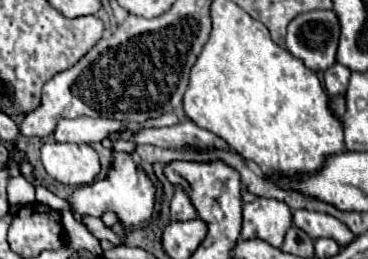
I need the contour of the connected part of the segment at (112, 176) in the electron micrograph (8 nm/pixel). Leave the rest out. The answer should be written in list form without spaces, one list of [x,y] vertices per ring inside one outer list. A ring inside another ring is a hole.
[[[114,153],[114,161],[112,167],[108,171],[108,177],[102,181],[96,181],[88,187],[78,187],[72,197],[70,203],[74,207],[74,215],[80,219],[82,215],[94,215],[94,217],[102,217],[104,211],[114,211],[118,213],[120,221],[124,227],[134,227],[140,225],[142,221],[146,221],[152,211],[154,211],[154,185],[148,179],[146,173],[138,171],[136,163],[132,161],[130,153]]]

